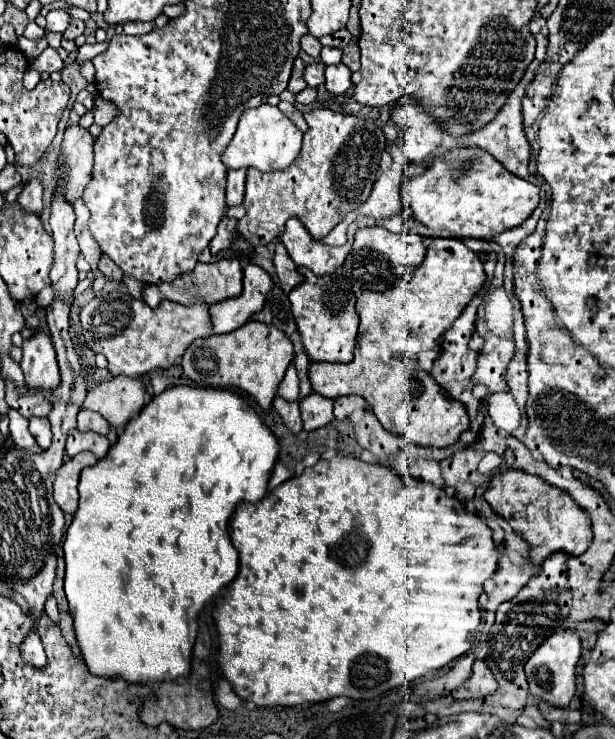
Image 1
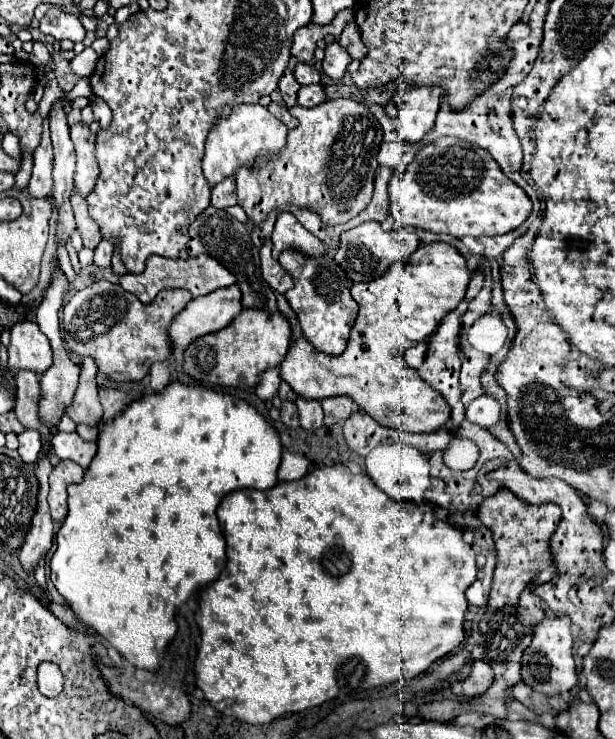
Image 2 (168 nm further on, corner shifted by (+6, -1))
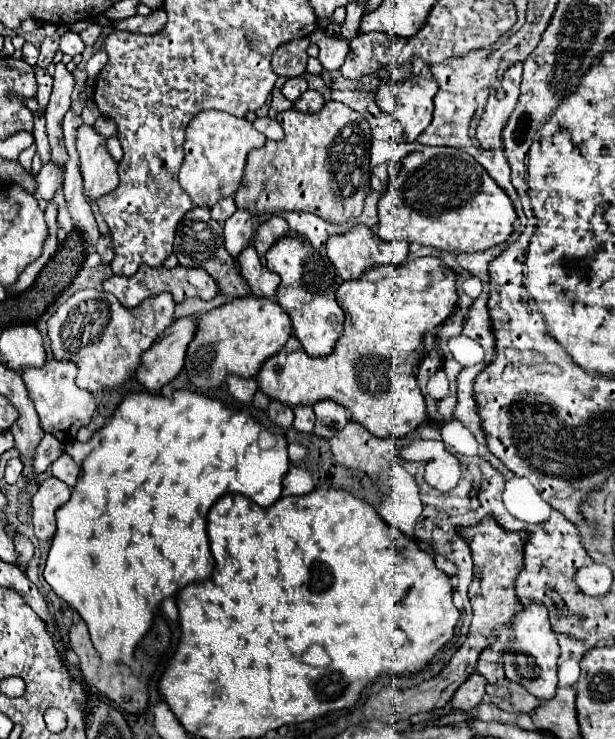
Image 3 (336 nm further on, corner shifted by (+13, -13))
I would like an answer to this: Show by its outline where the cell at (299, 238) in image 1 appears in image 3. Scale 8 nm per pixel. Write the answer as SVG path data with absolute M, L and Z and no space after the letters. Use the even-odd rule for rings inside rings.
M270 217L266 223L262 223L258 227L258 233L256 233L256 251L260 255L260 262L264 265L265 255L268 253L268 249L282 237L288 237L290 235L290 227L288 223L282 219L282 217Z

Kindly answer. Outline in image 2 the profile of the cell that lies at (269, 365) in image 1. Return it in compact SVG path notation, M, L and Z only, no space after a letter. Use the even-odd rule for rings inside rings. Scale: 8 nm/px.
M243 307L241 315L237 315L237 319L229 323L229 327L199 337L185 349L183 369L201 383L227 387L237 385L255 387L259 375L265 369L277 367L285 359L289 345L291 345L291 327L281 313L267 315L265 311Z

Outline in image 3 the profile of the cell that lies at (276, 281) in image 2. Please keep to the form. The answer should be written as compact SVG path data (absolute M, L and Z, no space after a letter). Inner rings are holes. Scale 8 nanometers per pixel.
M246 247L238 255L238 263L240 263L242 277L250 283L250 289L252 289L254 295L268 297L268 299L276 299L278 285L280 285L280 277L276 273L268 271L260 263L260 257L258 257L258 253L256 253L254 247Z

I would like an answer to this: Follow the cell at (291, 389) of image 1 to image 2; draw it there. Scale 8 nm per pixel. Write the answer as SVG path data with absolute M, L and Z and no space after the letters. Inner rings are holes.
M277 367L275 369L267 369L261 373L259 381L257 381L257 387L255 387L255 393L259 399L263 401L271 401L277 397L277 387L281 383L281 377L279 377L279 371Z

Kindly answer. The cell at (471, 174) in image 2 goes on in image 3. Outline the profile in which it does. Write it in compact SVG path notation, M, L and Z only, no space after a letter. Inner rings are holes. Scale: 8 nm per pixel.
M422 147L410 153L404 159L402 169L390 183L388 191L380 197L378 215L380 215L378 235L384 241L406 241L406 243L418 243L418 245L444 249L444 251L456 249L462 253L486 251L490 247L496 247L508 241L518 219L510 197L474 161L474 157L452 147Z

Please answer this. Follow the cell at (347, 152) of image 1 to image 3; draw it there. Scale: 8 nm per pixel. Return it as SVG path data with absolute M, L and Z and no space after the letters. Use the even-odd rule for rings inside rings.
M328 101L328 103L322 107L322 111L318 111L318 113L300 113L300 111L290 109L290 111L278 113L276 121L282 125L286 137L284 137L284 141L268 141L262 149L254 149L254 151L248 153L248 161L246 161L242 185L240 185L240 189L236 191L236 195L234 195L236 207L248 211L250 215L274 215L276 211L308 211L308 213L314 213L314 215L326 219L328 223L346 223L348 219L358 217L358 215L362 213L364 199L366 199L368 189L370 189L370 145L372 145L372 135L370 135L370 125L368 125L368 121L366 121L360 113L352 111L350 107L346 107L344 103L338 103L338 101Z

